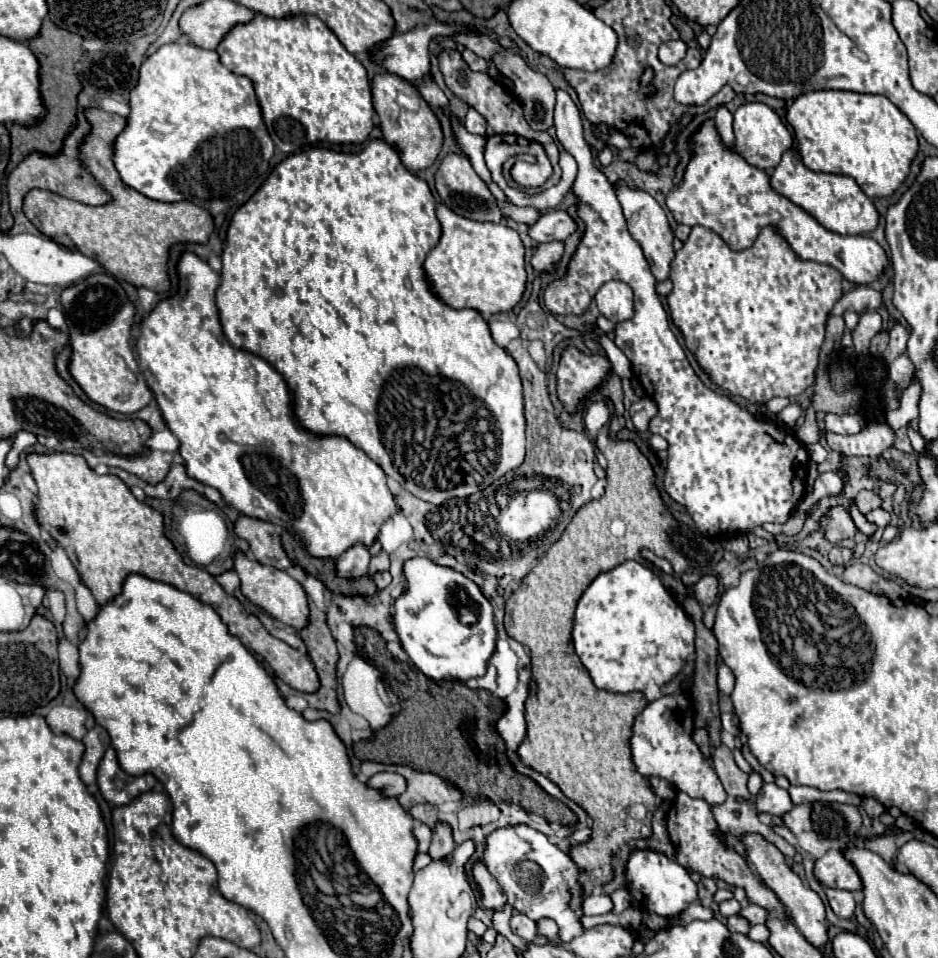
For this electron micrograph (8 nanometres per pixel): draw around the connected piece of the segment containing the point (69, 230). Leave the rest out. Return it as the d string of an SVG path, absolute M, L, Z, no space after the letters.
M87 108L85 118L91 124L91 134L87 134L85 142L79 146L81 160L83 160L85 168L89 168L91 176L101 186L105 186L105 190L109 192L109 196L111 196L109 204L85 206L85 204L73 202L69 198L61 198L61 196L55 196L51 192L35 188L33 192L29 192L29 196L25 196L23 212L41 234L49 236L51 240L57 240L59 244L63 244L67 248L71 248L71 242L73 242L75 250L79 250L81 254L85 254L89 258L95 258L115 278L127 280L133 286L145 286L149 290L153 290L153 292L165 292L169 288L167 252L169 252L171 244L175 244L175 242L201 242L201 244L205 244L209 240L211 230L213 230L213 218L203 208L199 208L199 206L195 206L191 202L165 204L165 202L149 200L147 196L141 196L139 192L133 192L133 188L129 188L127 184L123 184L119 180L119 174L117 174L117 170L113 166L113 158L111 158L113 156L113 140L123 130L125 118L121 118L117 114L103 112L99 108Z

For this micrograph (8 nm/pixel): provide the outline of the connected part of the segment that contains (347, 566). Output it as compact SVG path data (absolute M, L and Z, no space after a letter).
M355 544L345 554L339 556L337 572L339 572L339 576L345 576L345 578L363 576L363 574L367 574L369 560L371 560L369 548L365 548L365 544Z

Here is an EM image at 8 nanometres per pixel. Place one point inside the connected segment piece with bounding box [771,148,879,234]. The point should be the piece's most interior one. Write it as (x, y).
(836, 202)

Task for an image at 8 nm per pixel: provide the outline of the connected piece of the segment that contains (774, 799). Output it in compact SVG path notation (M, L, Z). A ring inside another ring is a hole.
M763 784L755 798L757 812L769 814L769 816L783 816L793 808L793 802L789 798L789 792L779 788L777 784Z

